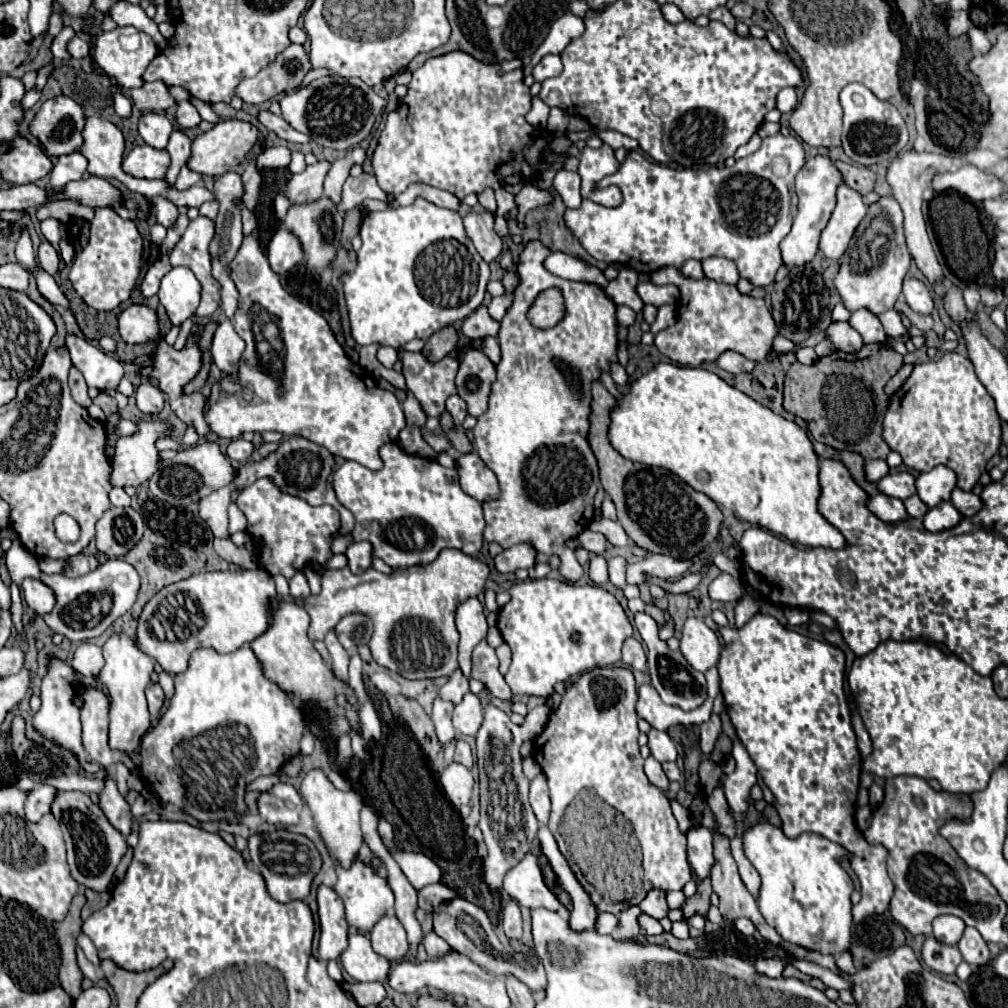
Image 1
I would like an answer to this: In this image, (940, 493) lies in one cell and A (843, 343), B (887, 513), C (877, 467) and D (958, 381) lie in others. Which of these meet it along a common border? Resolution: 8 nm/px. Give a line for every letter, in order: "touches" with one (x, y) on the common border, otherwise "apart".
A: apart
B: apart
C: apart
D: touches (945, 466)

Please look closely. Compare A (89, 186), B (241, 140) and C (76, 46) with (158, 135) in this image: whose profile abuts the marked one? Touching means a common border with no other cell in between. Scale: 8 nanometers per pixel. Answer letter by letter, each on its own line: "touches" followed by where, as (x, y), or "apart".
A: apart
B: apart
C: apart

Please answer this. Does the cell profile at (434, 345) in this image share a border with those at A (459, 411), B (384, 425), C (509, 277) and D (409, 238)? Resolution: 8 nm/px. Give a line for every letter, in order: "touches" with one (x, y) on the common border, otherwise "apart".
A: apart
B: apart
C: apart
D: touches (439, 330)

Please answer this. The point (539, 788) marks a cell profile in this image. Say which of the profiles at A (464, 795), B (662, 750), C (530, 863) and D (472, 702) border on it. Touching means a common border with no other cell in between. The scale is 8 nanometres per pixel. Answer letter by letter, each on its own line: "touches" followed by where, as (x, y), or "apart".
A: apart
B: apart
C: apart
D: apart

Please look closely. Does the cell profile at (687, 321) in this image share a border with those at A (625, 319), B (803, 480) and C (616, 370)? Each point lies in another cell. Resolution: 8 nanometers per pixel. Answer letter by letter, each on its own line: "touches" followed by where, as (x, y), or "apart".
A: apart
B: touches (686, 365)
C: apart

